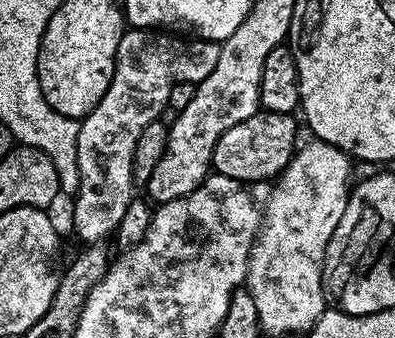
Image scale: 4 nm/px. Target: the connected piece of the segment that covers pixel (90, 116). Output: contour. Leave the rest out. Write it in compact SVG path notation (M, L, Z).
M130 28L123 31L120 38L120 46L118 47L118 65L114 71L114 78L110 83L104 98L100 100L97 106L82 117L78 126L78 142L76 144L76 156L78 165L80 166L80 174L82 182L78 187L74 200L74 232L80 239L86 240L87 245L97 244L105 241L107 238L113 237L121 224L124 214L128 213L129 204L136 199L136 181L134 179L134 155L136 154L136 142L140 139L140 133L143 132L144 126L148 126L148 122L159 119L161 112L170 104L170 95L177 84L198 84L204 78L208 78L208 74L212 74L212 70L216 70L216 62L220 62L221 43L217 40L204 40L201 38L190 38L194 40L185 40L182 36L169 36L166 30L151 30L148 28Z

